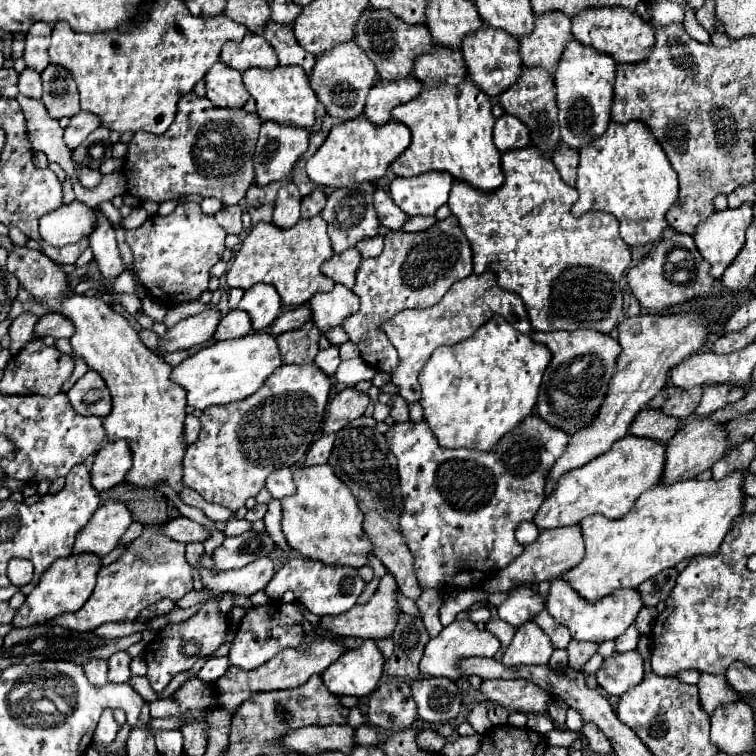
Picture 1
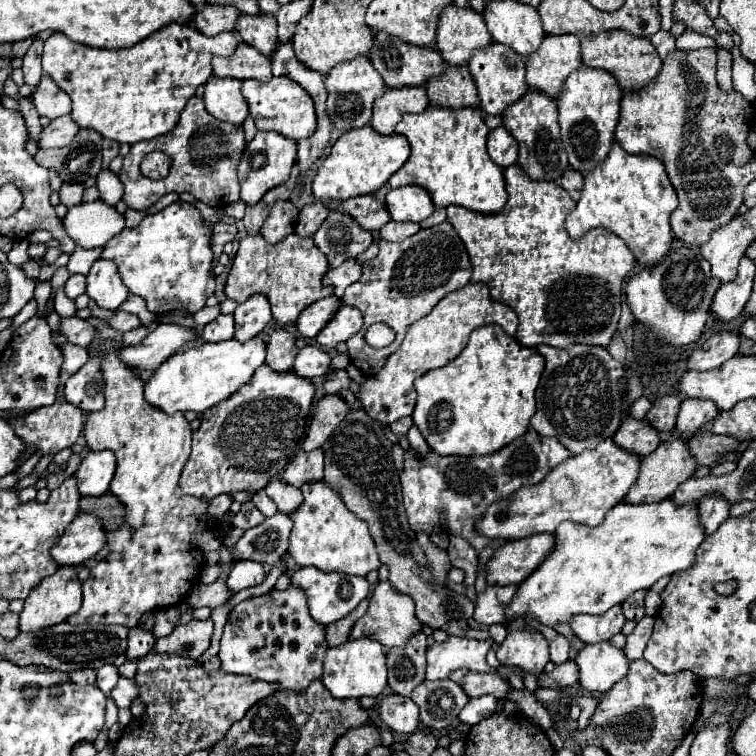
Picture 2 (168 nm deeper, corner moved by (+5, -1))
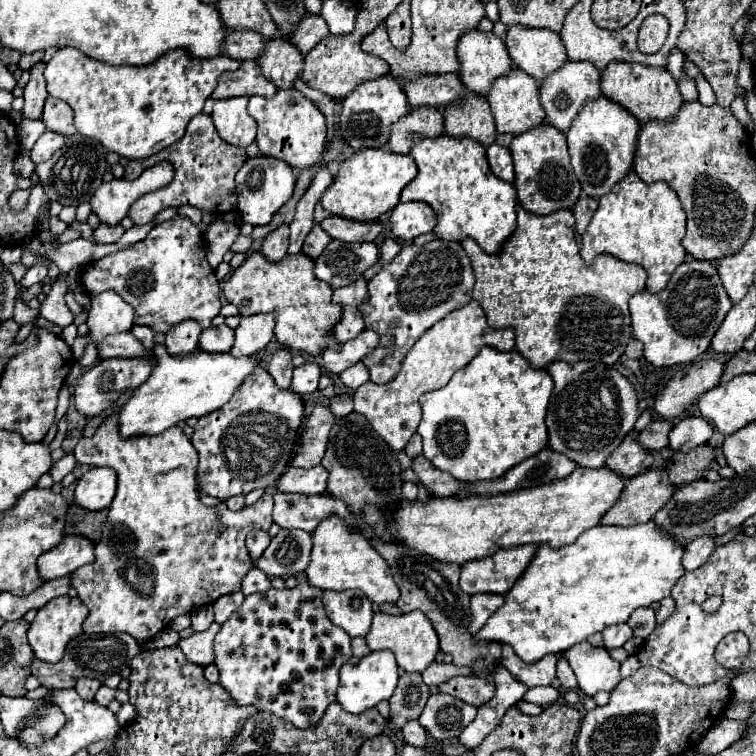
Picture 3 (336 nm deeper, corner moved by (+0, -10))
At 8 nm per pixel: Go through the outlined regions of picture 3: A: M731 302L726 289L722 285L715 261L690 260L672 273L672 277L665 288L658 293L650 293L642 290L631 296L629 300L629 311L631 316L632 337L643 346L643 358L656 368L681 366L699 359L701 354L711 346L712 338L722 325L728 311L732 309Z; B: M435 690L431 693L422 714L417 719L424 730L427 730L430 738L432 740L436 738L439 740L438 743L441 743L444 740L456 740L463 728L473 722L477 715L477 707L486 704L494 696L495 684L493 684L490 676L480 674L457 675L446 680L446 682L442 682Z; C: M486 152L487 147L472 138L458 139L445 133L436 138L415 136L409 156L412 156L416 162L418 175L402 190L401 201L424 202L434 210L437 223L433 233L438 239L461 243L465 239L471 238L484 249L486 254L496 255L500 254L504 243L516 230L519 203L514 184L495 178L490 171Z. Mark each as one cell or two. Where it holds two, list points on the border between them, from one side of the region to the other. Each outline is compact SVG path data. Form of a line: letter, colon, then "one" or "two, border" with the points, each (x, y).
A: one
B: two, border (435, 691), (448, 693), (476, 707)
C: one

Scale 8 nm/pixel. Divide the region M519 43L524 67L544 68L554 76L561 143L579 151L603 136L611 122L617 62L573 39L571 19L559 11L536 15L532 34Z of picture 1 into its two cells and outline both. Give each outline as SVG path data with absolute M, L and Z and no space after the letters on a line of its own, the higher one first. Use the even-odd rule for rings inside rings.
M559 11L536 15L532 34L519 40L524 67L544 68L554 74L571 40L573 33L569 16Z
M571 40L554 71L558 121L561 143L576 151L581 150L604 135L611 122L617 62L594 48L584 47L578 40Z

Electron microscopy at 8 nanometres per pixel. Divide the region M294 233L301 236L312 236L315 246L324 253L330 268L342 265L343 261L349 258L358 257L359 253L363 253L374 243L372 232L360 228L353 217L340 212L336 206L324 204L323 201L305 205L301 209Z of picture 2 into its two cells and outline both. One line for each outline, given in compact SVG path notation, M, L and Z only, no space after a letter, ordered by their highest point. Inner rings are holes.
M323 201L305 205L297 220L294 233L301 236L313 236L321 223L329 216L331 205L324 204Z
M331 206L329 216L312 236L315 246L324 253L330 268L342 265L349 258L356 258L368 249L374 238L372 232L360 228L353 217Z

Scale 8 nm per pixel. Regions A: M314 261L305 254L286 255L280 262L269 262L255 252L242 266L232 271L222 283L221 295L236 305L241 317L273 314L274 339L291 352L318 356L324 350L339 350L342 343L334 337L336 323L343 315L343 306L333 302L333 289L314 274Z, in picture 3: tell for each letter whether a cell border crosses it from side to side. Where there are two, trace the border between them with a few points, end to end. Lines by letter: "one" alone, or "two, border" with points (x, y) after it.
A: one

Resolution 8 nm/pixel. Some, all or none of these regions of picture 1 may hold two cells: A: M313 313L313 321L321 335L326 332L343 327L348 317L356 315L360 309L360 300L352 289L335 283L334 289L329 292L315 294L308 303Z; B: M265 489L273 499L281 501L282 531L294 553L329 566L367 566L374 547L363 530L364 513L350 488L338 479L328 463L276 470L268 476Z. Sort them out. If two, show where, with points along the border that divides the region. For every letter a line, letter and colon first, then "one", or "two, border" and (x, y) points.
A: one
B: two, border (292, 468), (292, 481), (295, 491), (282, 501)

